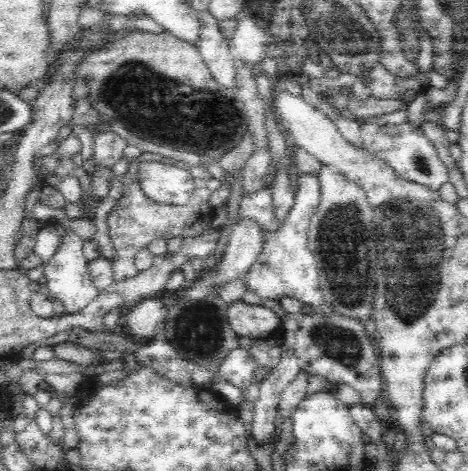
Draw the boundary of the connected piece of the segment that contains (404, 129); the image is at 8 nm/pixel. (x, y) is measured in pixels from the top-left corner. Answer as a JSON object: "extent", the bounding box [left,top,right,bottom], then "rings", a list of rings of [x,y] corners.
{"extent":[361,122,449,191],"rings":[[[365,122],[362,125],[361,140],[364,149],[385,161],[404,180],[425,186],[431,191],[439,191],[441,186],[449,181],[447,167],[439,159],[435,145],[419,124],[405,122],[399,126],[384,127]]]}

